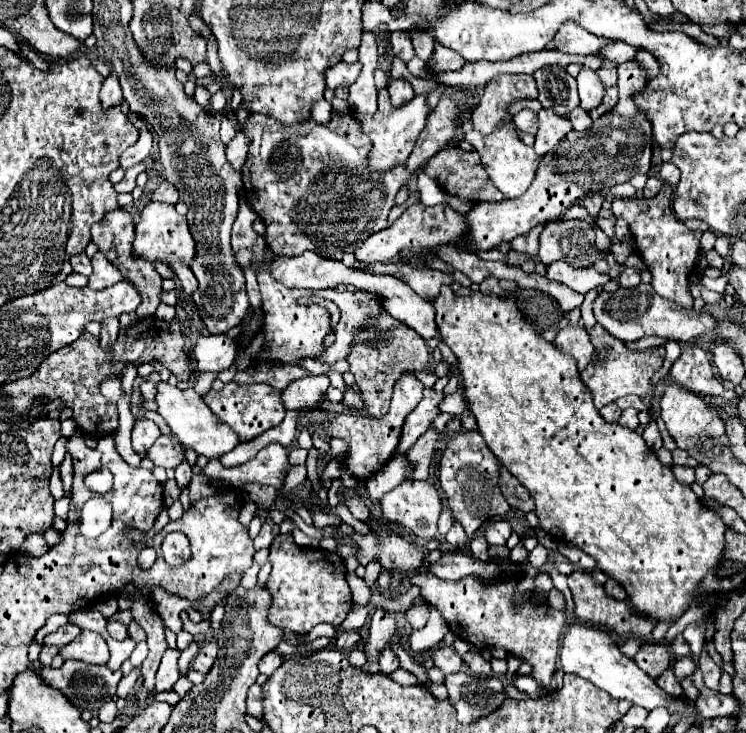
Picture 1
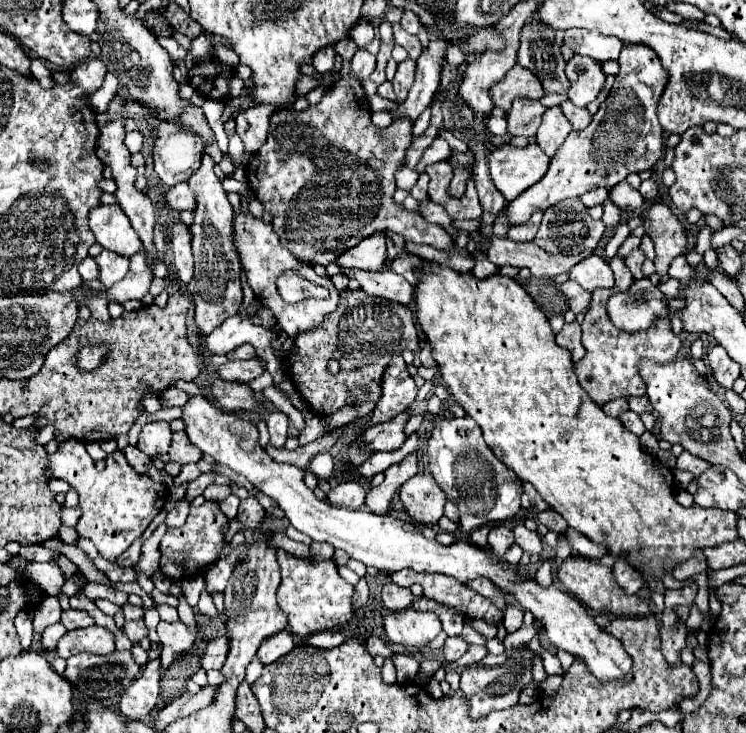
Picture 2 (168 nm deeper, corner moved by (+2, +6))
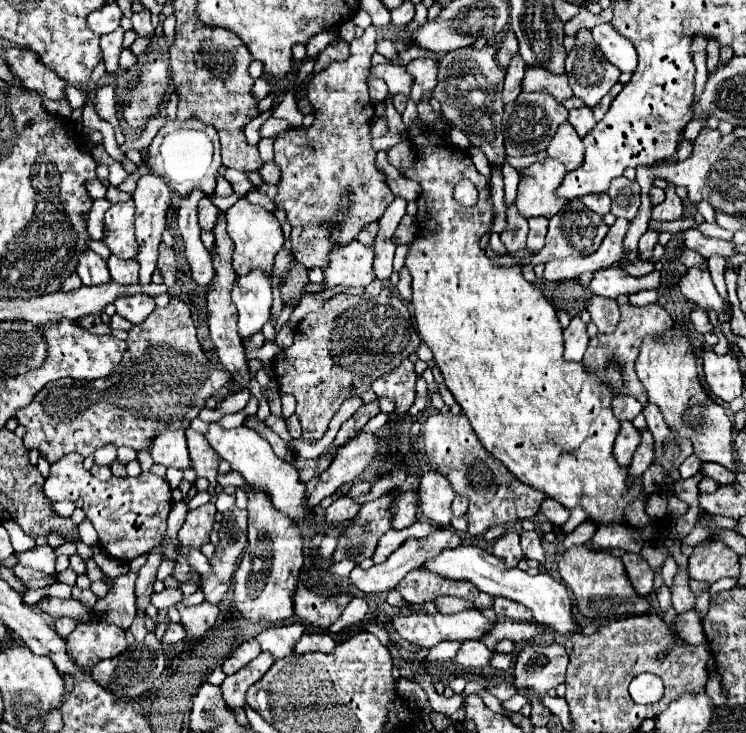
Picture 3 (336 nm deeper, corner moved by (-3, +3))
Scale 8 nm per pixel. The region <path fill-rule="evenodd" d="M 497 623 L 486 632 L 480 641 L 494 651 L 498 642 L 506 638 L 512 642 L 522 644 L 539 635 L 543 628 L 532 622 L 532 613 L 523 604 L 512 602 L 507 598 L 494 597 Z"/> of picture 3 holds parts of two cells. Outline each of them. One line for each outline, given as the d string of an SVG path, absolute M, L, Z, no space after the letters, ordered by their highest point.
M494 597L495 614L498 621L514 620L515 622L532 622L532 613L523 604L512 602L507 598Z
M502 620L497 621L493 625L493 628L486 632L480 641L494 651L495 646L498 642L506 638L512 640L512 642L522 644L524 641L532 640L534 637L539 635L543 628L536 625L534 622L524 621L515 622L514 620Z

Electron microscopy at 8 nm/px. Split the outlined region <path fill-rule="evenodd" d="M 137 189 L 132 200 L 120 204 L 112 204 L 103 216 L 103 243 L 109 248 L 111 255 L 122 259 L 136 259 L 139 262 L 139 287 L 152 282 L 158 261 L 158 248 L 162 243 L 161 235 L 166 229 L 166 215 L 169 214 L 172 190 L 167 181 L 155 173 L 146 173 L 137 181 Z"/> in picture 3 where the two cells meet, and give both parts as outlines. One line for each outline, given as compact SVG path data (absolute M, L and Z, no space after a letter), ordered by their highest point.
M146 173L137 181L137 189L133 192L132 199L135 204L134 231L138 242L138 255L136 260L139 262L139 287L152 282L158 261L158 248L162 243L161 235L166 229L166 215L169 214L169 204L171 197L174 198L172 190L169 189L167 181L155 173Z
M132 200L112 204L103 216L103 243L111 255L122 259L136 259L138 242L134 231L135 204Z

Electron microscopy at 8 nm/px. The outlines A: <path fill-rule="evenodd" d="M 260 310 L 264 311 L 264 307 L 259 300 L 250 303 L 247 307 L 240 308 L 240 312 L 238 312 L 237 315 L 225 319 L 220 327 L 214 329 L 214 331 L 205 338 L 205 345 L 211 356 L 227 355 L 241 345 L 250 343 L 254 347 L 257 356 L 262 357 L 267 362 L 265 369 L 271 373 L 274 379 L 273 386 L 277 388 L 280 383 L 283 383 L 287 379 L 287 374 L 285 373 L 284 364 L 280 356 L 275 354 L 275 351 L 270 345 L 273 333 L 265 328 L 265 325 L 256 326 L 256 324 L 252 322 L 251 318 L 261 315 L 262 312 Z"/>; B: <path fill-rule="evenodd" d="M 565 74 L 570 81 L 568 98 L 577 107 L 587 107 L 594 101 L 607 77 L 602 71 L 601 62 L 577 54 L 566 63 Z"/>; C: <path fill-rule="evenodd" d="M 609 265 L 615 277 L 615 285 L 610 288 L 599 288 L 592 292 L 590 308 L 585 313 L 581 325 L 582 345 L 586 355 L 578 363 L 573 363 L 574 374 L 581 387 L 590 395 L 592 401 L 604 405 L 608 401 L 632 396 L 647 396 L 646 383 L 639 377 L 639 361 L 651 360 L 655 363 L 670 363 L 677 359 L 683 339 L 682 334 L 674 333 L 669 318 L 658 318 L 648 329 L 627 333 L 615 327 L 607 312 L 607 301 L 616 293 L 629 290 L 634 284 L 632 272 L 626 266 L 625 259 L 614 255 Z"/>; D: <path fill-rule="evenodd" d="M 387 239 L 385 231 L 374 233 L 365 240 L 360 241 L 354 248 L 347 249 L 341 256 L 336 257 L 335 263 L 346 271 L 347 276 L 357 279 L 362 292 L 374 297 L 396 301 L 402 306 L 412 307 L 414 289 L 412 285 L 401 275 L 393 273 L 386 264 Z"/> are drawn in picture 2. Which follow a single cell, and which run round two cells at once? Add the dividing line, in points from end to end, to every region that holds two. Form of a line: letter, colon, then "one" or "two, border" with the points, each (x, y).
A: one
B: one
C: one
D: two, border (386, 266), (379, 270), (351, 269), (346, 271)

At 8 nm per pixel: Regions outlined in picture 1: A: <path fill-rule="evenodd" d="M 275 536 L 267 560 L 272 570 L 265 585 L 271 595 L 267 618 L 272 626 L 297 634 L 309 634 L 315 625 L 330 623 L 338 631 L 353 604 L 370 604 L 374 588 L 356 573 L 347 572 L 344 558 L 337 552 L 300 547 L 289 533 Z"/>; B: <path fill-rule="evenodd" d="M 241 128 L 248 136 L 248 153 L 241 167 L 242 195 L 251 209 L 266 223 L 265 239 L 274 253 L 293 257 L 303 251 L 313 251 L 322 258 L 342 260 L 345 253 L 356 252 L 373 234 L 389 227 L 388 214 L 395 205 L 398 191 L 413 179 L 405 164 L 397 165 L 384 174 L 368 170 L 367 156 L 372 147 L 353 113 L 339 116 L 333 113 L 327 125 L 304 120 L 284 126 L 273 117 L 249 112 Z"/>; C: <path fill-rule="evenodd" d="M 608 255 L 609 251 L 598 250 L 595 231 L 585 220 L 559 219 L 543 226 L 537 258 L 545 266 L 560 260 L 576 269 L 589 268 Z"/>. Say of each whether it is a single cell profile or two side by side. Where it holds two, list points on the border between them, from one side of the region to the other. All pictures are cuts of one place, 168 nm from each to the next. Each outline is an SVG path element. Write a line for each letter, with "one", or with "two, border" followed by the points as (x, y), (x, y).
A: two, border (347, 572), (345, 578), (353, 603)
B: one
C: one

